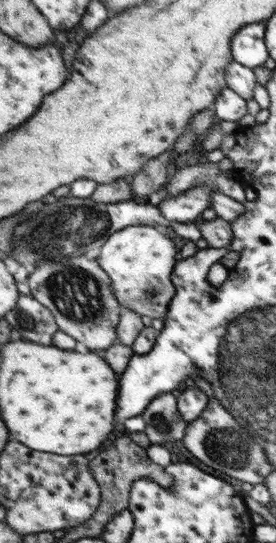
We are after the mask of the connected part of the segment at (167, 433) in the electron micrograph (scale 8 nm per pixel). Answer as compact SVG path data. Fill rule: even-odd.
M170 392L153 398L141 416L145 423L143 433L150 444L165 446L165 441L179 441L188 426L175 409L175 397Z

